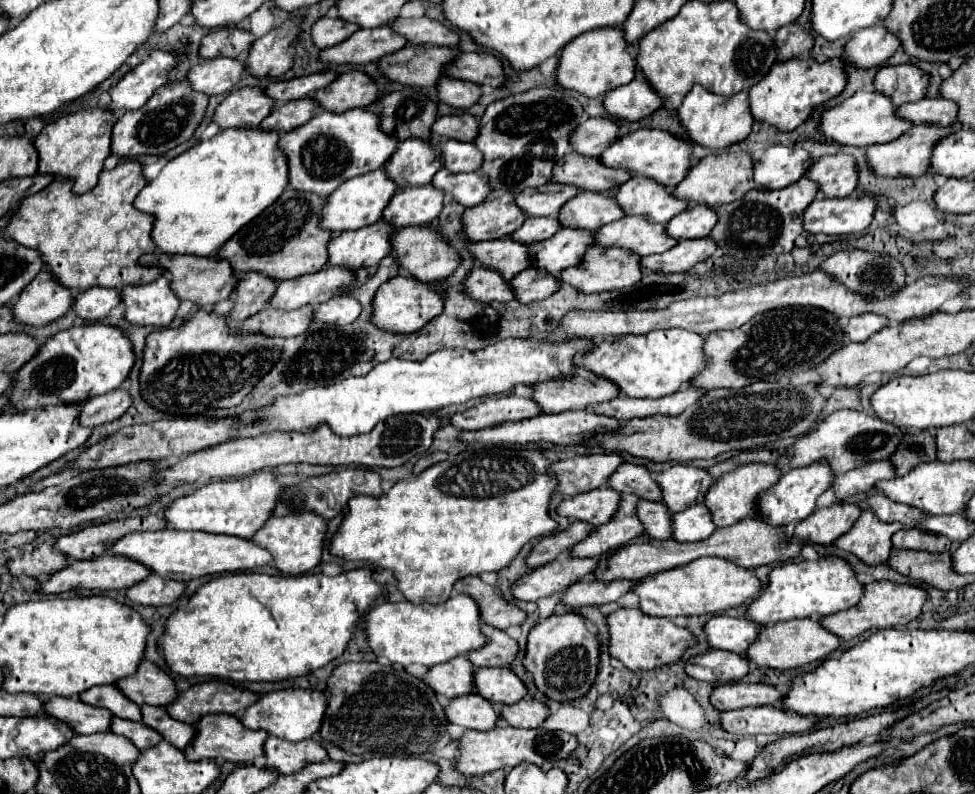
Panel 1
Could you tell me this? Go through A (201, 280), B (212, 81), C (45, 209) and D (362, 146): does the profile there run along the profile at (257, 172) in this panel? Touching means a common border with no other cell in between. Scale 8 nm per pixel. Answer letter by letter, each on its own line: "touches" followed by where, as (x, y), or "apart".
A: touches (189, 254)
B: apart
C: touches (146, 213)
D: touches (286, 157)

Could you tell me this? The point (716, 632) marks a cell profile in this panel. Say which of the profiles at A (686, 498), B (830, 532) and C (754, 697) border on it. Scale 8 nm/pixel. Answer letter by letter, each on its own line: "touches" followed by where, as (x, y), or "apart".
A: apart
B: apart
C: apart

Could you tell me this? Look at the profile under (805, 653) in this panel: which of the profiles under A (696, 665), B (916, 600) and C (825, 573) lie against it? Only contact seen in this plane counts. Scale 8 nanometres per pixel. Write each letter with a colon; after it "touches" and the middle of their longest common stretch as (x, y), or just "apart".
A: touches (746, 658)
B: touches (827, 629)
C: touches (789, 619)

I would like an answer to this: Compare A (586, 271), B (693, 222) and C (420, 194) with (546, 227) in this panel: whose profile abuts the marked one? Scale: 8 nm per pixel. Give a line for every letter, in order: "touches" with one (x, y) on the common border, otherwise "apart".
A: apart
B: apart
C: apart

